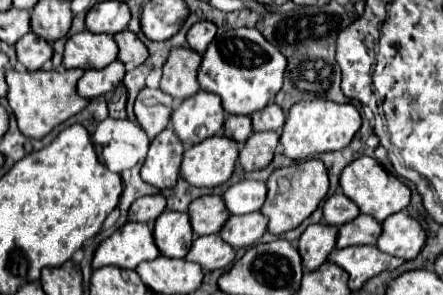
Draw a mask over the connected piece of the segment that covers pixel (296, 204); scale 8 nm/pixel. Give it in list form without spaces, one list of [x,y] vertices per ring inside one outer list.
[[[312,158],[312,160],[304,160],[288,168],[274,170],[266,186],[268,186],[268,198],[262,206],[262,214],[266,214],[268,218],[268,232],[280,236],[296,228],[302,220],[306,220],[316,210],[316,206],[324,200],[328,192],[328,174],[326,174],[324,164]]]

